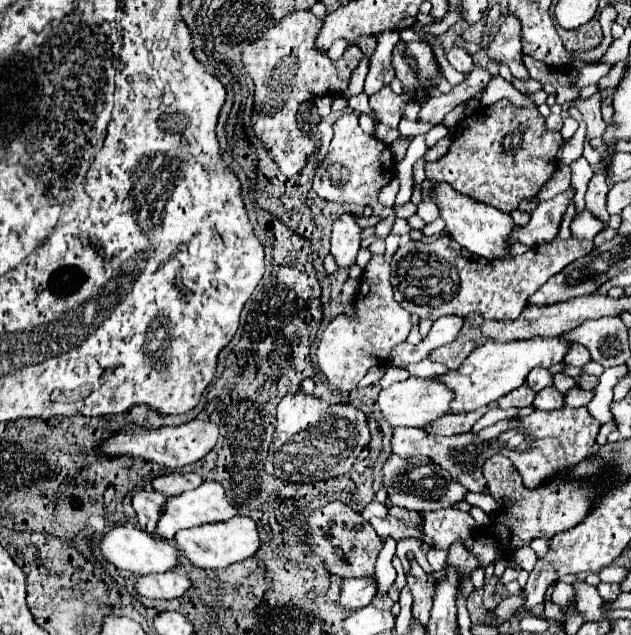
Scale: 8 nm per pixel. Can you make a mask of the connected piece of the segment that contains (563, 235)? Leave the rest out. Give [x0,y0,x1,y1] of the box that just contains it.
[558,203,574,239]

